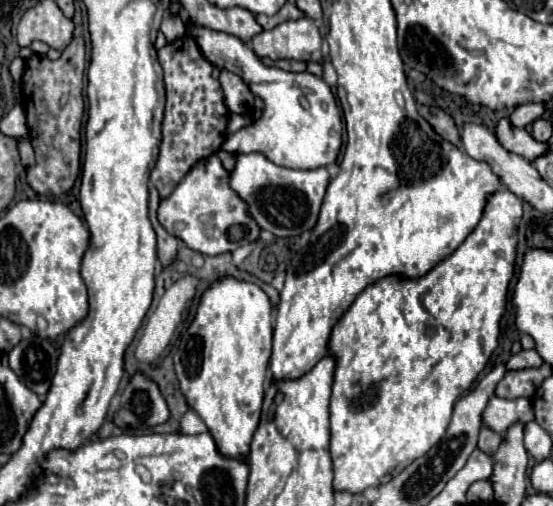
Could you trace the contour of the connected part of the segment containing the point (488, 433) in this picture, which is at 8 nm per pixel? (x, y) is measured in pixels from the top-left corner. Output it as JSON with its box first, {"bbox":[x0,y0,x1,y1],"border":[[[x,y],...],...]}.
{"bbox":[480,426,502,454],"border":[[[482,426],[480,428],[480,450],[484,450],[486,454],[494,454],[496,446],[502,442],[502,436],[496,434],[494,430],[490,430],[488,426]]]}

